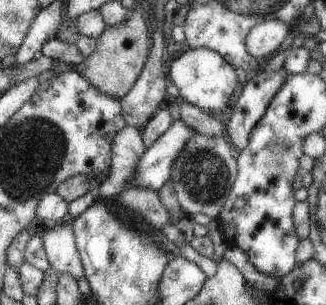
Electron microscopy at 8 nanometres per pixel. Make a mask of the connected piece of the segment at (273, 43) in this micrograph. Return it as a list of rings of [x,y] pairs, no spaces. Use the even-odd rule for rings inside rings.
[[[267,19],[254,26],[245,37],[245,48],[252,57],[267,57],[282,43],[290,27],[280,20]]]

